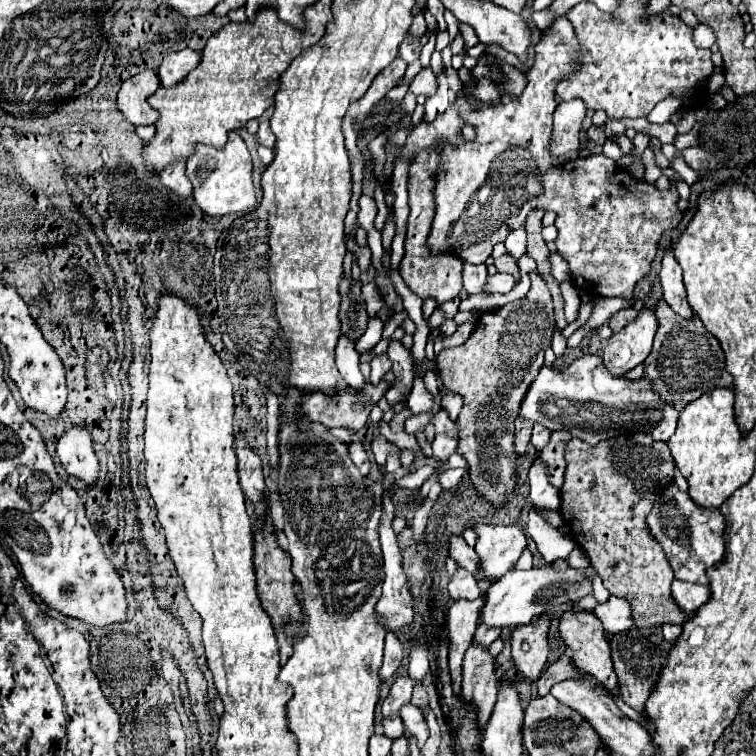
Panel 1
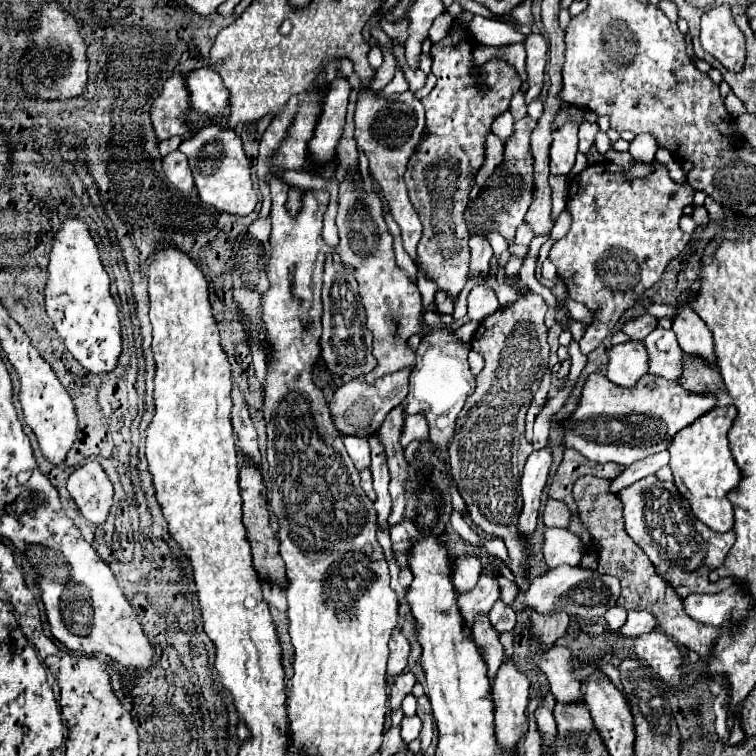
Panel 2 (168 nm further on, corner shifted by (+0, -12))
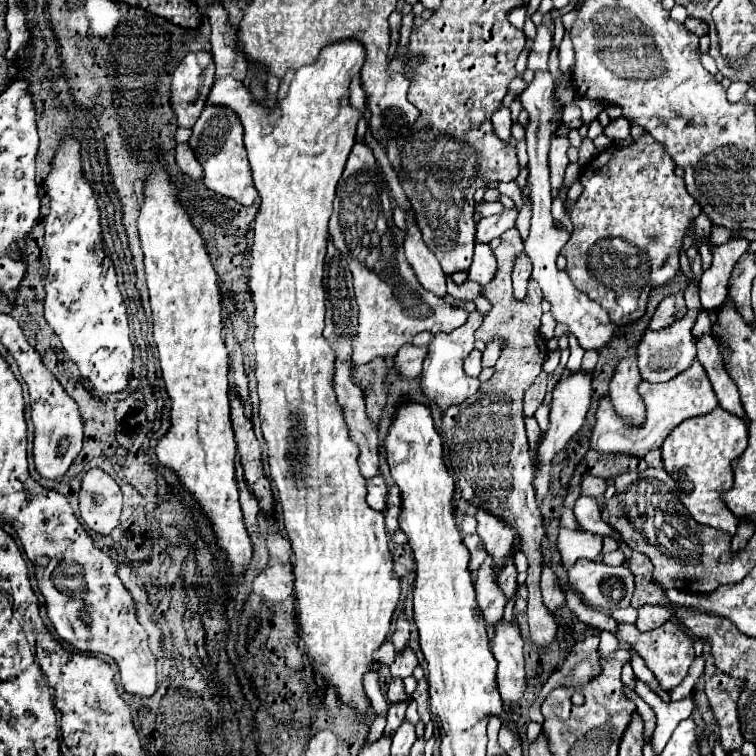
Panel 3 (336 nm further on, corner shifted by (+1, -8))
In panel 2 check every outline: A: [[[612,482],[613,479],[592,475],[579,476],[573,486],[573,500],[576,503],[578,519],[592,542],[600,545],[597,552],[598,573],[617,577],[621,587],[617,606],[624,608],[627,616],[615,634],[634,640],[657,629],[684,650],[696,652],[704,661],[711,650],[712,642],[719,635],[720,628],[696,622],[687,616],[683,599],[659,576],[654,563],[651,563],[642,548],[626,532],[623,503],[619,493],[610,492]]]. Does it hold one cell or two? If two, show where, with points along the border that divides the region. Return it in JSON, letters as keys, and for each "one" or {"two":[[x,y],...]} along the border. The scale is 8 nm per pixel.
{"A":{"two":[[627,611],[630,609],[643,609],[647,611],[655,620],[657,628]]}}

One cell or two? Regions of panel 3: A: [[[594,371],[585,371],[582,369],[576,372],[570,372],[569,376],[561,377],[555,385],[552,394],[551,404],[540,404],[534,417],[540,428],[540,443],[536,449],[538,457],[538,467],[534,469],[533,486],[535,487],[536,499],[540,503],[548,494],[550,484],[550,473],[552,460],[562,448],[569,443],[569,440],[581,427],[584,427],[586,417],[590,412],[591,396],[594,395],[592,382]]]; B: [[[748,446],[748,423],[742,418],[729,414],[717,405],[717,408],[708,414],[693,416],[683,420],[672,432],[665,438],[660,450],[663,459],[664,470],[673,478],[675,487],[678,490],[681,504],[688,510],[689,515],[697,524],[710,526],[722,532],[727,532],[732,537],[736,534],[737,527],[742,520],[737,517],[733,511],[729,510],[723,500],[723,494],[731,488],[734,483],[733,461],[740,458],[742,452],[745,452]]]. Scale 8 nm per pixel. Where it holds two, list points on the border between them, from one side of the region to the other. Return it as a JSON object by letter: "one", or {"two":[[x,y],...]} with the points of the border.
{"A":{"two":[[550,405],[549,425],[544,436],[540,439]]},"B":"one"}

